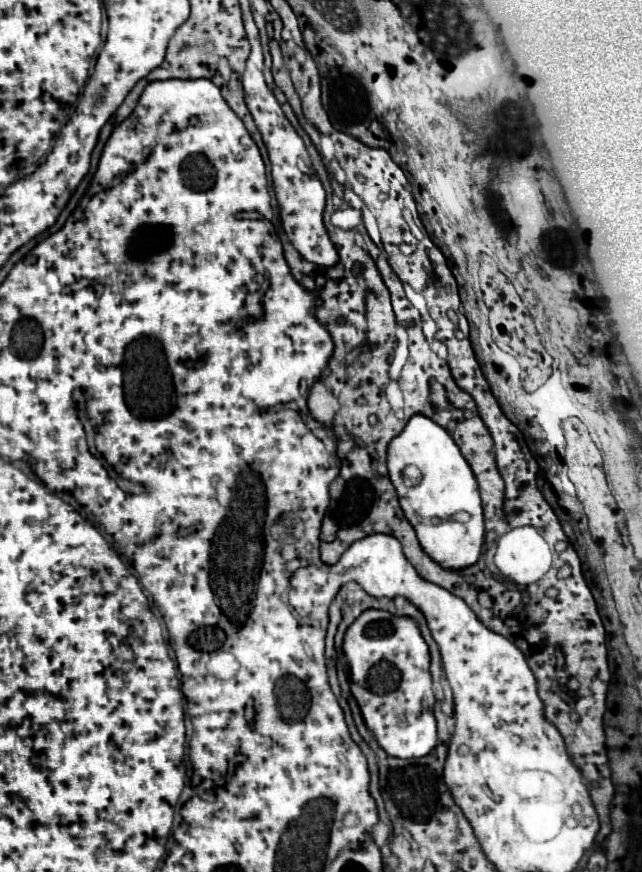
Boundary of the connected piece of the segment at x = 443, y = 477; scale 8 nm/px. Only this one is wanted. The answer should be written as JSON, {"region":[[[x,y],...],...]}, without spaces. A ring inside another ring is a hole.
{"region":[[[413,414],[407,420],[403,432],[389,442],[387,468],[401,508],[415,528],[423,550],[447,570],[473,566],[483,554],[483,510],[475,474],[461,456],[451,434],[431,418]],[[407,464],[419,466],[423,474],[423,482],[419,486],[407,488],[403,484],[401,472]]]}

